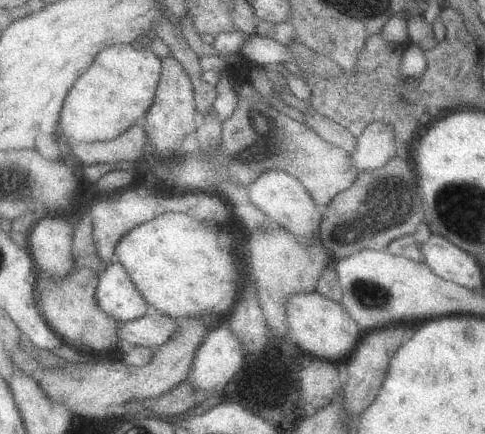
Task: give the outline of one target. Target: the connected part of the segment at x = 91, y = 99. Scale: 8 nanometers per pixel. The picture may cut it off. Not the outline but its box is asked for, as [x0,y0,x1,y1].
[59,44,163,144]

